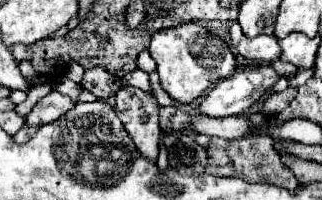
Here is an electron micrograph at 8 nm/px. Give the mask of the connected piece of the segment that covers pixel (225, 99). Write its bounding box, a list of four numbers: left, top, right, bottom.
[199,66,281,118]

